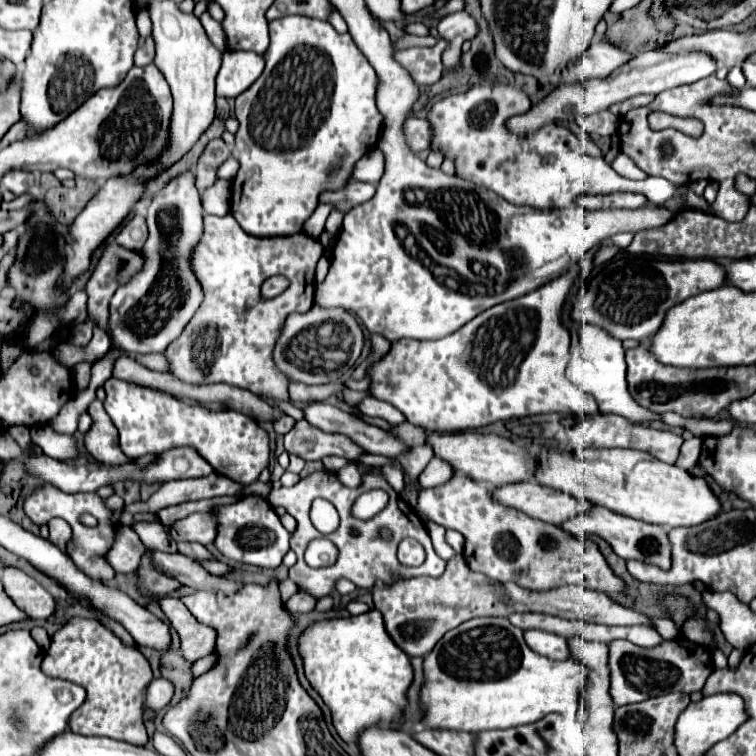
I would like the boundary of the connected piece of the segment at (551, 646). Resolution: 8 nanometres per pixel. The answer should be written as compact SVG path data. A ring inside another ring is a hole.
M527 630L525 632L525 642L535 650L537 654L551 658L551 660L567 660L569 658L569 646L567 638L543 632L543 630Z

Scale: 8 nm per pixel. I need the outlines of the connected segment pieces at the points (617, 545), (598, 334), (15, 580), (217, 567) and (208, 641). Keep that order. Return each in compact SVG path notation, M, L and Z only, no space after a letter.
M593 506L587 512L579 512L577 516L569 518L563 524L559 524L559 528L575 534L577 538L597 534L605 542L609 542L613 552L617 556L621 556L623 560L643 560L643 562L649 562L649 564L655 564L655 566L661 566L661 568L669 568L669 564L671 564L671 546L667 542L667 532L661 526L647 524L647 522L611 512L603 506Z
M583 326L579 330L579 352L573 354L571 358L571 364L569 364L569 370L567 370L567 378L579 386L583 392L591 394L597 404L599 404L599 410L603 414L617 414L617 416L623 416L627 418L629 422L633 424L647 424L647 422L657 422L661 420L659 414L639 406L629 390L627 390L627 366L625 366L625 350L621 346L621 342L617 338L611 338L605 330L599 330L597 326Z
M5 568L1 576L3 588L7 596L23 610L31 620L39 620L43 616L51 616L55 610L53 596L33 578L17 568Z
M218 560L202 561L201 565L211 574L221 576L232 571L232 567Z
M165 596L165 598L159 598L157 602L161 604L163 612L167 614L171 626L179 632L181 650L189 662L195 662L195 660L205 658L215 652L217 632L211 626L197 622L197 618L191 616L187 606L179 598Z

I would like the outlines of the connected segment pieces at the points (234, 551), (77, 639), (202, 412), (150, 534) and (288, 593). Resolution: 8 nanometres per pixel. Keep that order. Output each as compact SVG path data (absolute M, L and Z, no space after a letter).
M243 496L237 504L215 508L213 516L217 520L215 546L227 558L243 564L253 564L261 568L277 568L289 550L289 532L283 528L273 506L261 496Z
M71 618L65 626L61 626L53 636L51 636L51 646L43 658L41 670L47 676L69 680L75 684L81 684L87 690L87 702L75 714L69 718L69 728L77 734L85 736L115 736L117 740L135 744L135 746L145 746L149 742L145 724L143 724L143 690L153 678L151 666L147 658L137 650L137 648L127 648L115 638L105 626L101 626L93 618Z
M109 378L105 382L105 392L105 412L117 426L121 438L119 446L129 460L137 460L139 456L163 452L175 446L193 446L215 468L217 474L227 476L243 486L255 482L269 466L269 434L255 420L239 412L217 412L199 404L189 406L185 402L175 402L175 396L161 394L157 388L119 378Z
M133 522L131 528L147 548L167 553L178 552L175 542L169 536L169 530L163 524L159 524L159 522Z
M289 578L279 583L279 591L283 603L285 603L298 590L299 588L297 585Z

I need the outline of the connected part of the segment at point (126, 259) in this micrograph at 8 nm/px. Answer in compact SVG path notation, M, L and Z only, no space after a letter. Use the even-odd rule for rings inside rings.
M109 244L87 282L87 318L109 332L109 302L143 268L143 254Z

